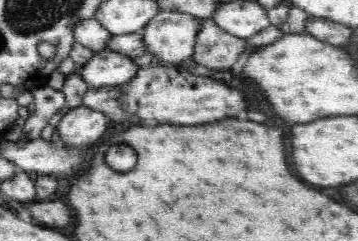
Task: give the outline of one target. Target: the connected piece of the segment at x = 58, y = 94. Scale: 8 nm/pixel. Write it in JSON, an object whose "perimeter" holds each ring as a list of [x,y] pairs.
{"perimeter":[[[47,83],[32,91],[34,95],[34,112],[26,120],[22,131],[29,135],[29,139],[35,140],[42,137],[42,130],[47,127],[49,119],[61,108],[66,107],[66,95],[62,90],[55,90]]]}

